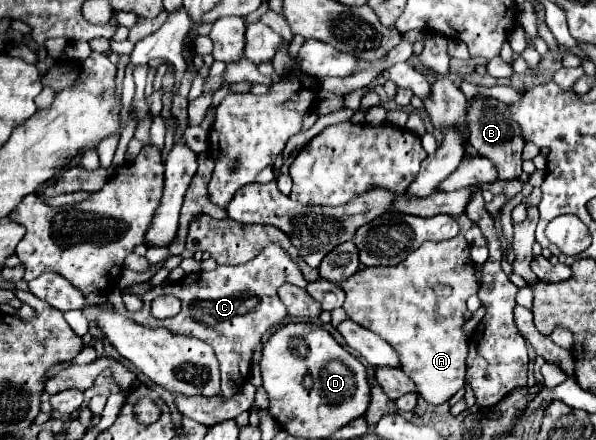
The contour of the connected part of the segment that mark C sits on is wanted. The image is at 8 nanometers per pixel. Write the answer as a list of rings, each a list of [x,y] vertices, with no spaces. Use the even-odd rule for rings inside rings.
[[[271,243],[255,259],[251,259],[245,265],[217,267],[215,271],[197,271],[197,273],[183,277],[181,281],[177,281],[173,285],[155,287],[155,289],[143,293],[141,295],[143,309],[137,313],[131,313],[125,309],[119,289],[113,289],[109,293],[109,303],[113,305],[113,309],[117,313],[131,317],[131,321],[137,321],[139,325],[147,325],[149,329],[165,327],[175,335],[189,335],[189,337],[197,337],[197,339],[209,343],[221,365],[221,395],[225,399],[229,399],[233,393],[237,393],[241,389],[241,385],[249,377],[253,349],[261,343],[265,333],[273,331],[287,317],[287,309],[277,295],[277,289],[283,283],[291,283],[297,287],[307,285],[297,263],[291,261],[279,245]],[[157,295],[175,295],[183,303],[181,313],[177,317],[165,319],[165,321],[153,319],[149,315],[149,309],[151,309],[153,297],[157,297]]]

